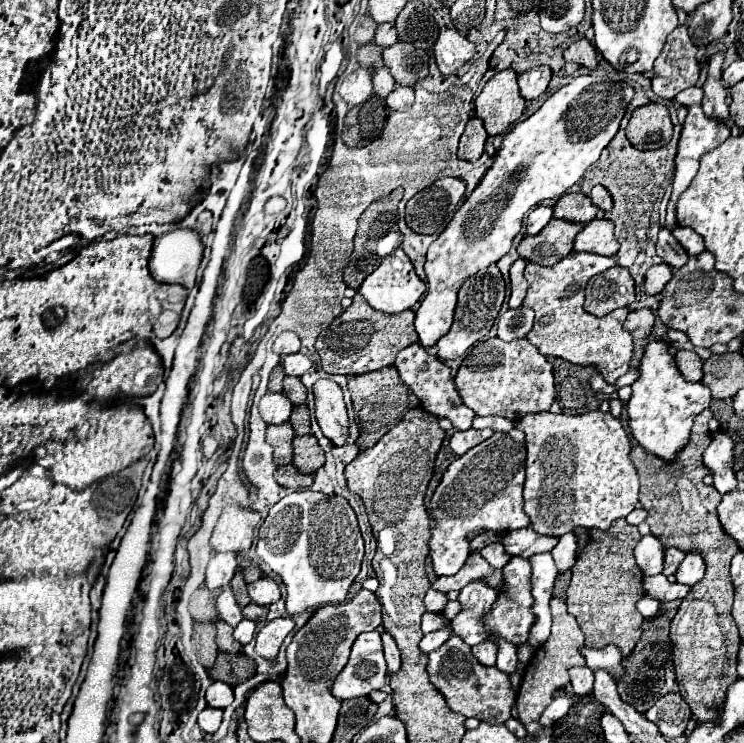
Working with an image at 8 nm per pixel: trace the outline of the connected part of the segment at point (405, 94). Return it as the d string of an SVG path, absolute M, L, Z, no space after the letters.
M396 86L394 92L390 92L386 98L390 110L406 110L412 106L412 102L414 102L414 88L406 86Z

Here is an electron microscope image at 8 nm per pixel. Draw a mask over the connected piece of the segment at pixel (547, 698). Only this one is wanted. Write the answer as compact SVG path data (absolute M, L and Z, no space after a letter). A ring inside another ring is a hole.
M552 598L550 600L550 612L552 612L552 634L550 638L536 650L534 658L530 660L530 664L526 666L522 684L518 688L518 696L516 696L516 708L518 708L518 720L522 724L530 724L530 722L538 722L542 712L546 710L546 706L554 700L554 692L562 690L570 684L570 676L568 670L572 666L580 666L586 664L580 648L584 646L584 634L578 628L578 622L574 616L568 614L566 610L566 602Z

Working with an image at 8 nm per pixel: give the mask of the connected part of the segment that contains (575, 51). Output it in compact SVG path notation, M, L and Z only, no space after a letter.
M578 40L574 44L570 44L566 50L564 50L564 58L568 62L576 62L580 66L586 66L590 70L594 70L598 66L598 58L596 58L596 48L586 40Z

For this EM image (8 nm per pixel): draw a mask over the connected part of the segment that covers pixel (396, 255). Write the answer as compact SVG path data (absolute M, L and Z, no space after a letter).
M396 248L390 256L386 256L382 260L382 264L362 282L362 286L356 292L360 296L364 296L364 300L372 308L376 308L376 310L380 310L384 314L400 314L400 312L412 308L420 300L420 296L424 294L424 290L426 290L426 284L414 272L414 266L408 260L408 256L404 254L404 250Z

